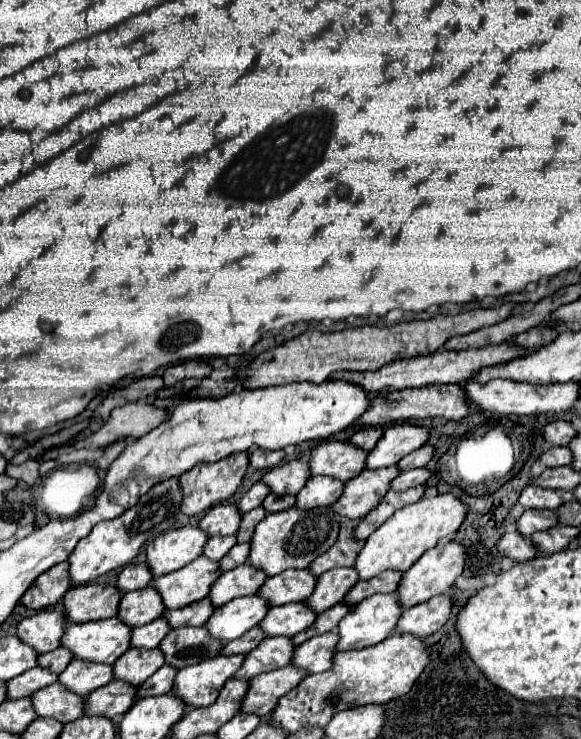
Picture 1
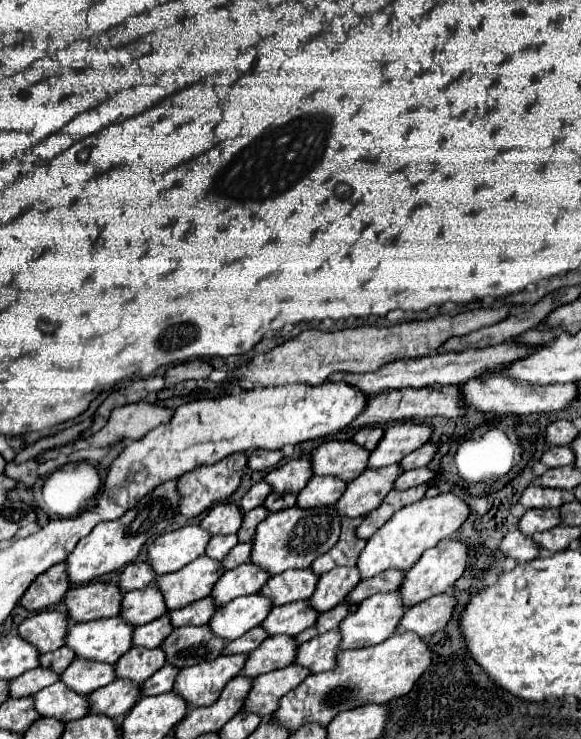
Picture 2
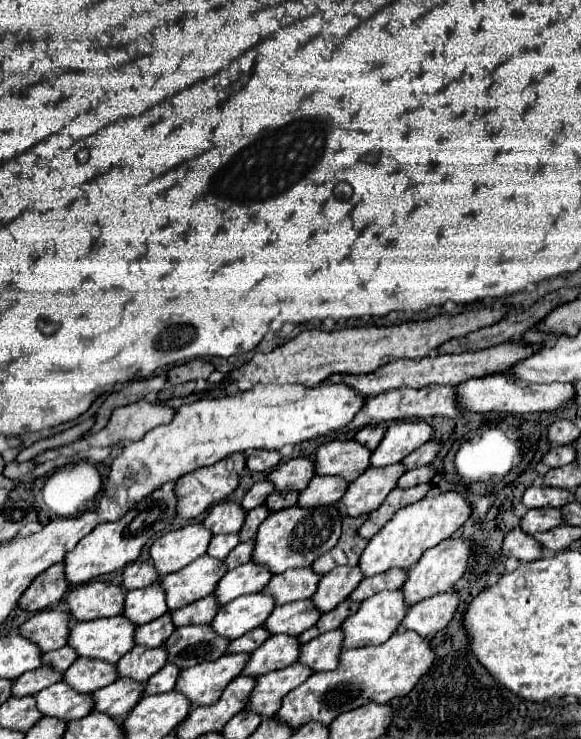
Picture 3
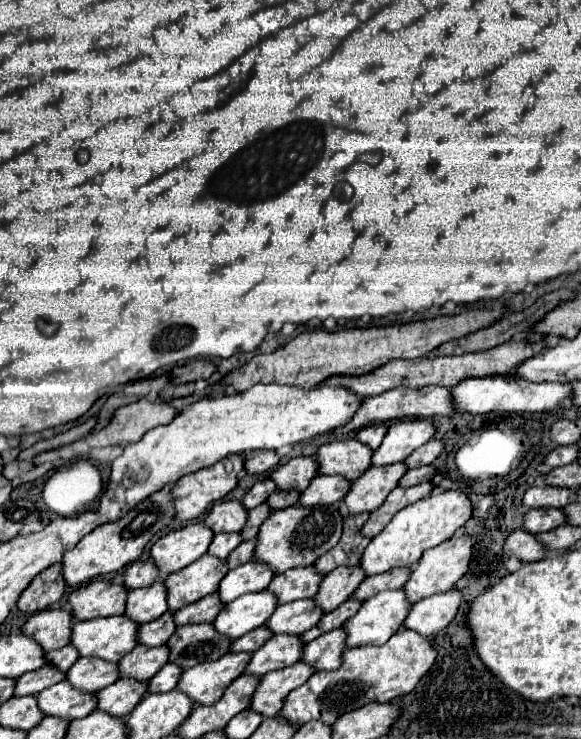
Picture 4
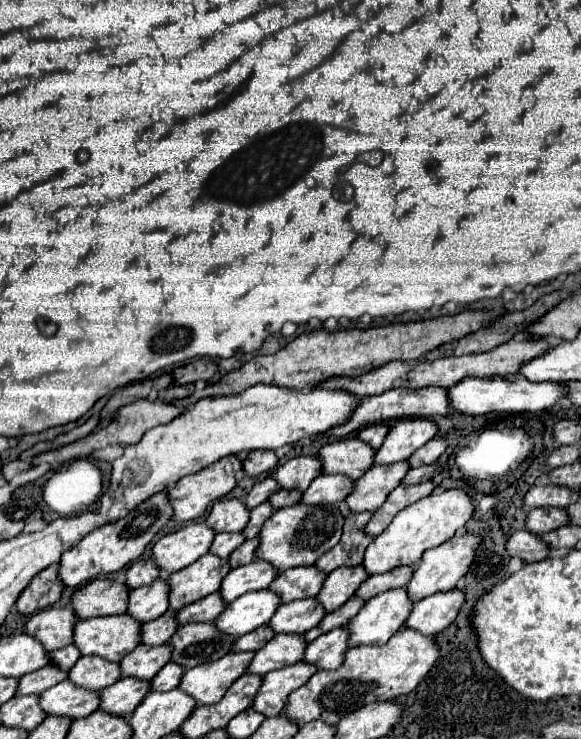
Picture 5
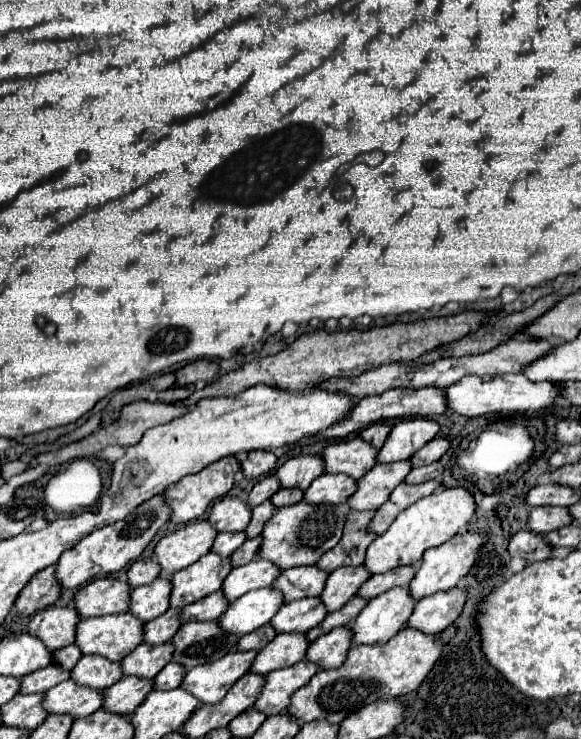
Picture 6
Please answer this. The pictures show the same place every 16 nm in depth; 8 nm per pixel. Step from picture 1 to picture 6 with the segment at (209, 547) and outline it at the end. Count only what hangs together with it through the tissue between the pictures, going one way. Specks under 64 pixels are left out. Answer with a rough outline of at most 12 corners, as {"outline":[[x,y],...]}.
{"outline":[[220,532],[210,552],[228,558],[246,540],[244,532]]}

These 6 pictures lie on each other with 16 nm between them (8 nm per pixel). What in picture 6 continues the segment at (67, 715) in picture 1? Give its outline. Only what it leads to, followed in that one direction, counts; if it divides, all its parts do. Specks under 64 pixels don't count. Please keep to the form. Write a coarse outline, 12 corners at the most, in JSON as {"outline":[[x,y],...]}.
{"outline":[[72,680],[44,692],[42,708],[74,718],[90,716],[102,704],[98,690]]}

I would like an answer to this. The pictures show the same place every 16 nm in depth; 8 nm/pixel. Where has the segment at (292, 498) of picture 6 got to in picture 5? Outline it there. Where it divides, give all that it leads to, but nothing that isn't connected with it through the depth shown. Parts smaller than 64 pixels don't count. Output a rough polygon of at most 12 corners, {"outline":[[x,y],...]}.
{"outline":[[280,490],[268,498],[274,510],[300,502],[302,492]]}

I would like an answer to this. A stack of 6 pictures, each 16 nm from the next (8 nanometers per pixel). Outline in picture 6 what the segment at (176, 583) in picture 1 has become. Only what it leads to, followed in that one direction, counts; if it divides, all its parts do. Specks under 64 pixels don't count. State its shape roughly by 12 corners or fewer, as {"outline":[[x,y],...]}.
{"outline":[[208,552],[172,574],[170,608],[220,590],[230,558]]}

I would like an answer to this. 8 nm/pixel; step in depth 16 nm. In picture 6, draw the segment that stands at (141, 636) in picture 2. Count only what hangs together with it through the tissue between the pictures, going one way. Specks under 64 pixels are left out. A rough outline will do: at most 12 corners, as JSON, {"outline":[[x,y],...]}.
{"outline":[[168,608],[144,624],[144,644],[166,644],[180,628],[180,610]]}

